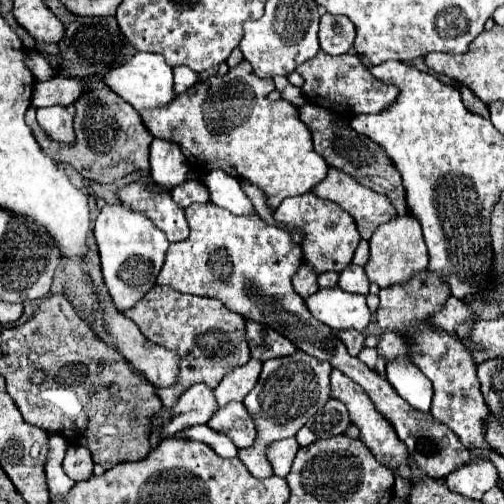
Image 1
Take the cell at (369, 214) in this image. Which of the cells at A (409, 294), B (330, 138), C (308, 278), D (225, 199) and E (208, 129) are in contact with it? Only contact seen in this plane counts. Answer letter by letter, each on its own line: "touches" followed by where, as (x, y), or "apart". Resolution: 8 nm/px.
A: apart
B: touches (367, 187)
C: apart
D: apart
E: touches (321, 180)

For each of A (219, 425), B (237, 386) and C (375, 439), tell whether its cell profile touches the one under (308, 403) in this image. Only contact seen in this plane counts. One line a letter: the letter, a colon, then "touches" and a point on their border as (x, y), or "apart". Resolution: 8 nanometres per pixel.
A: touches (254, 424)
B: touches (256, 382)
C: touches (329, 382)

